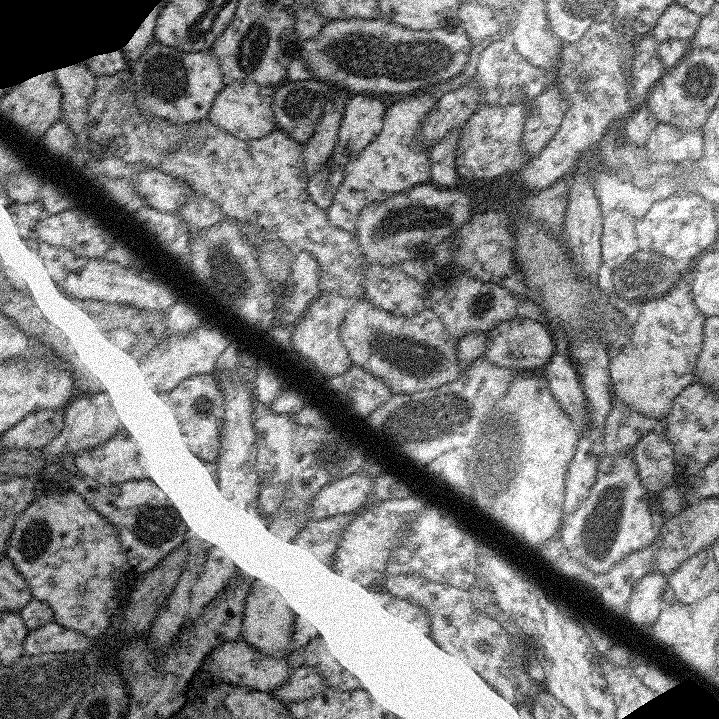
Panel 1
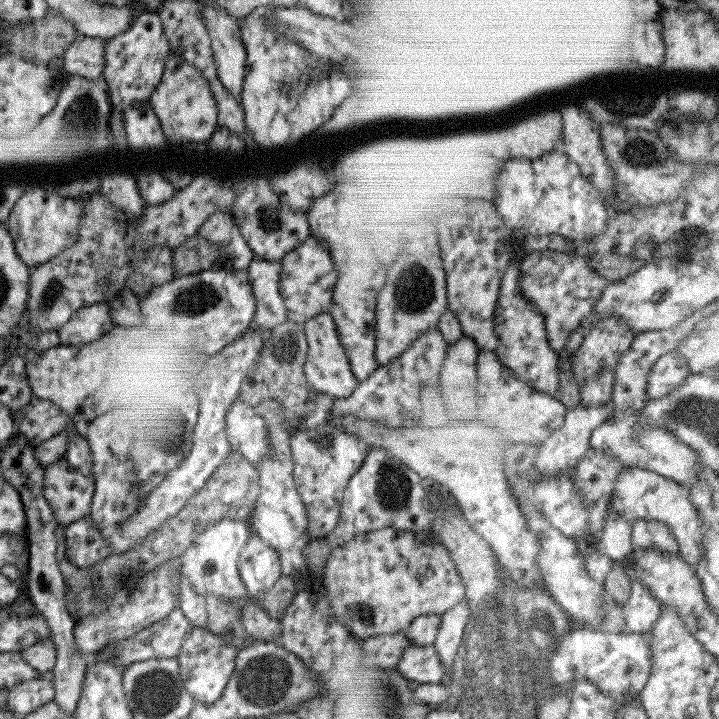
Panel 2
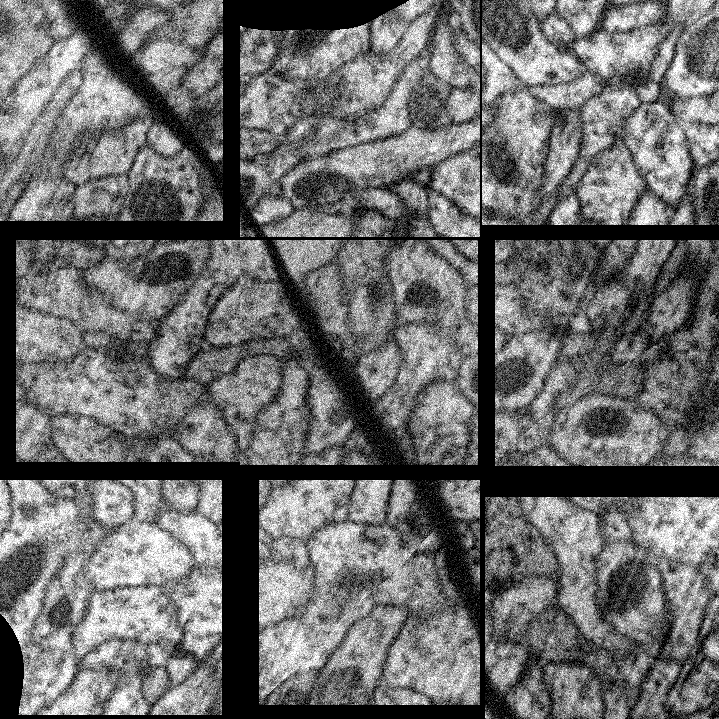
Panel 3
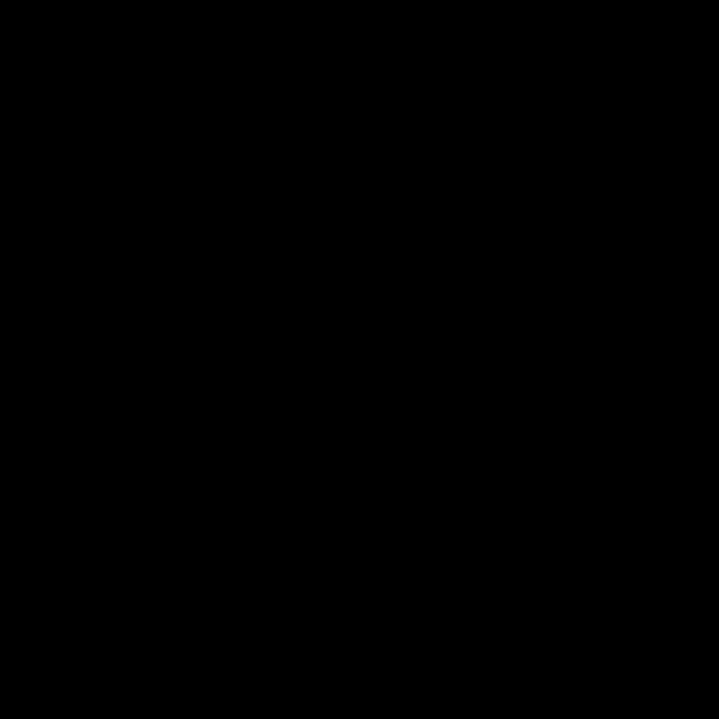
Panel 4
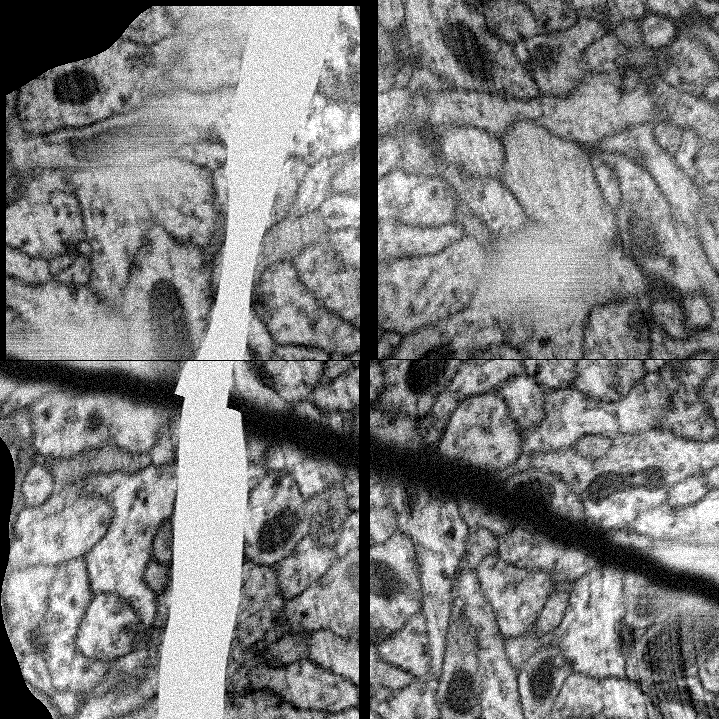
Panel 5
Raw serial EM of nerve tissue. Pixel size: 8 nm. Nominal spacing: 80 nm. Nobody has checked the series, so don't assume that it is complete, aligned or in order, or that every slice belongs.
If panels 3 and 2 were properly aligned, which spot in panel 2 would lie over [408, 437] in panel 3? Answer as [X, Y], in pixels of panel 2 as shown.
[339, 285]

